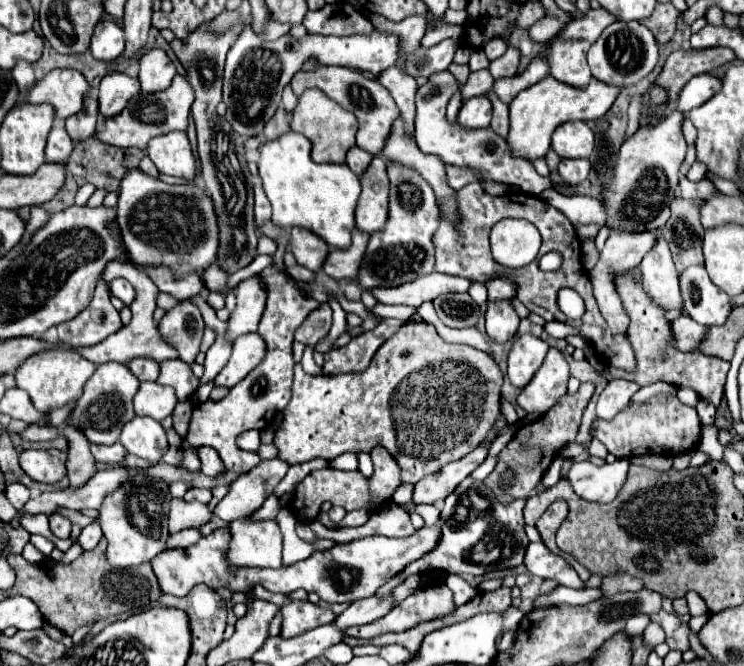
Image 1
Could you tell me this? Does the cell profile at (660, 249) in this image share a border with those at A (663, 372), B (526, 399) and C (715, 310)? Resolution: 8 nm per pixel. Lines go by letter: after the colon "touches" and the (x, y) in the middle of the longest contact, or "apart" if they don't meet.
A: touches (647, 292)
B: apart
C: touches (680, 289)

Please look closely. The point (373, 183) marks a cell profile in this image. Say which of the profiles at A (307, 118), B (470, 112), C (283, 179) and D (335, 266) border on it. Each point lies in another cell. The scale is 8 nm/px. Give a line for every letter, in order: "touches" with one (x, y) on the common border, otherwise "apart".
A: apart
B: apart
C: touches (357, 201)
D: touches (362, 230)

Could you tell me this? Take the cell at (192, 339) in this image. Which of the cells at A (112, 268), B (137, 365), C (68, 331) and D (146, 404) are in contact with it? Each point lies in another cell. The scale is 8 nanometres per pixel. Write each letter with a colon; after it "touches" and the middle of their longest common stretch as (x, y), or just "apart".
A: touches (166, 341)
B: apart
C: apart
D: apart

